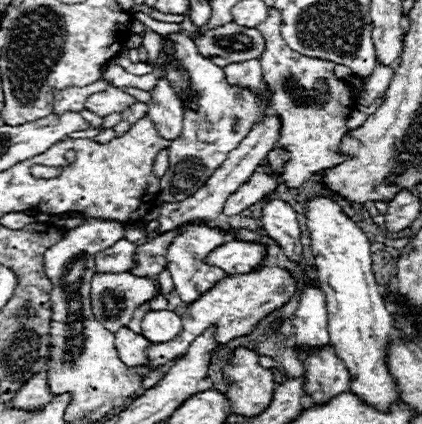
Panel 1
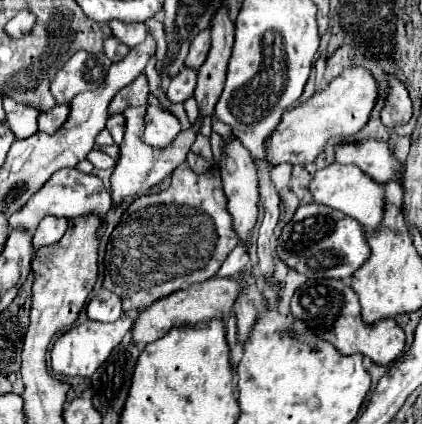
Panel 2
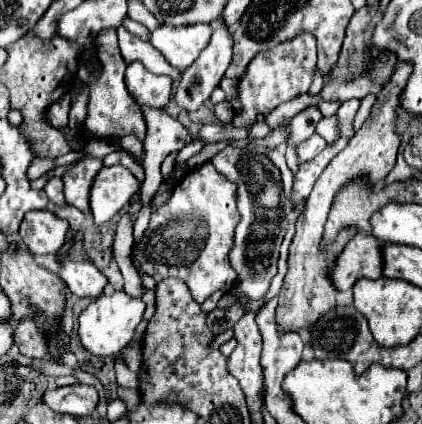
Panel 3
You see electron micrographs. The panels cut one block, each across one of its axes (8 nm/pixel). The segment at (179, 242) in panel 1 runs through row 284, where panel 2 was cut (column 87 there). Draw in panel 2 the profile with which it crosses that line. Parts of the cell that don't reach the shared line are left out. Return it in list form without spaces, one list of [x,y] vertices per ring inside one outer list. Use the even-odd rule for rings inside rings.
[[[58,170],[48,180],[48,186],[44,186],[44,190],[40,190],[40,194],[34,194],[16,214],[12,214],[8,218],[8,228],[10,230],[26,230],[26,232],[34,234],[38,222],[44,216],[76,218],[76,216],[84,216],[90,212],[98,212],[100,216],[106,216],[110,206],[112,206],[112,198],[98,176],[84,174],[80,170]]]

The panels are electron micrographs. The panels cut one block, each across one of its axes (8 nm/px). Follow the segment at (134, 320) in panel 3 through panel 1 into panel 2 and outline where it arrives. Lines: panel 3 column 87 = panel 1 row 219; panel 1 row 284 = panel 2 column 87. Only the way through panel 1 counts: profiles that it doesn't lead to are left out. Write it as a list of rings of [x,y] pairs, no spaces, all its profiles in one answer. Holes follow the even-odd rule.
[[[128,316],[118,318],[112,324],[102,324],[102,322],[92,322],[86,320],[84,324],[78,324],[70,330],[66,330],[54,344],[52,352],[50,352],[50,360],[52,360],[52,370],[56,374],[64,374],[64,376],[82,376],[82,378],[90,378],[100,364],[104,364],[104,360],[110,356],[110,352],[122,342],[124,334],[132,328],[134,320]]]

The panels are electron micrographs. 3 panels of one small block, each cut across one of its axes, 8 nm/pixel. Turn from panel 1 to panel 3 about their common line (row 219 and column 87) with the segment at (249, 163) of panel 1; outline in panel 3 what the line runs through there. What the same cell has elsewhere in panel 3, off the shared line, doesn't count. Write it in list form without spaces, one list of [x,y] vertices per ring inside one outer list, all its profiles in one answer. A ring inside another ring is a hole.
[[[84,158],[62,176],[64,196],[66,196],[68,204],[76,206],[86,216],[90,214],[90,188],[94,184],[94,178],[100,172],[100,168],[102,168],[100,158]]]

